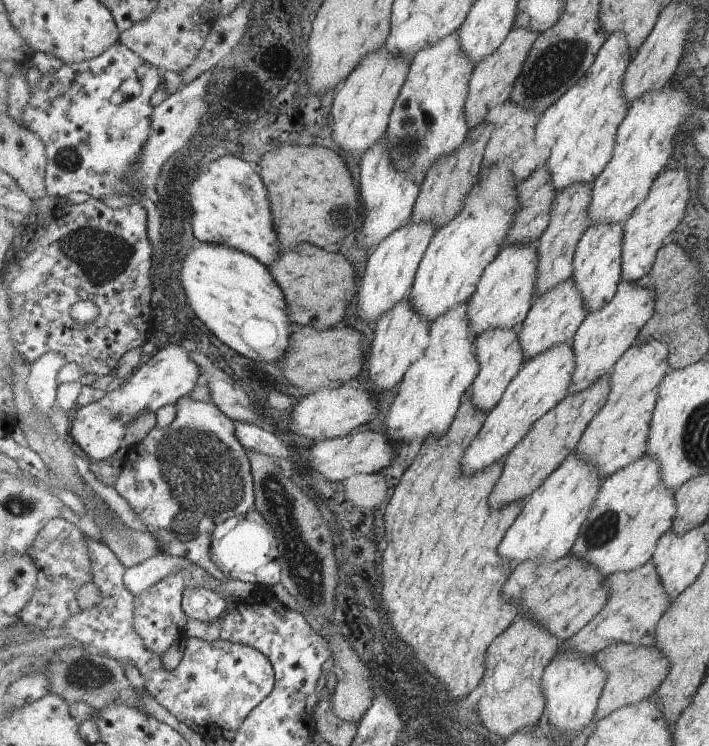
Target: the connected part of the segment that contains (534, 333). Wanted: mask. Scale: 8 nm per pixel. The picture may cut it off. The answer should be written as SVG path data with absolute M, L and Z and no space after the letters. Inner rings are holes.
M573 277L548 291L544 296L537 297L534 306L531 308L530 315L527 316L525 323L519 328L519 341L526 361L539 354L544 354L551 348L573 342L587 316L588 313L582 295L577 289Z

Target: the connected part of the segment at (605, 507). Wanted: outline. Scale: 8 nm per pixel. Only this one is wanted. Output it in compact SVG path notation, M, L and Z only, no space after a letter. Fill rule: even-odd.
M645 454L637 463L628 465L603 482L572 552L593 564L605 578L619 572L634 572L653 560L659 540L672 530L677 512L675 491L665 487L660 465Z

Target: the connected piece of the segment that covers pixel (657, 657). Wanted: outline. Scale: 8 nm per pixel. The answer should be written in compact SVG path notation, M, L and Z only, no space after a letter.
M655 644L651 647L611 646L595 657L596 664L607 674L606 688L600 699L596 722L613 715L621 708L640 704L651 698L667 679L670 670L670 661L662 655Z

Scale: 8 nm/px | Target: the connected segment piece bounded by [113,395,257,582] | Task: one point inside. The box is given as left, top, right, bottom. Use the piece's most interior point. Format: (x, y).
(181, 480)

